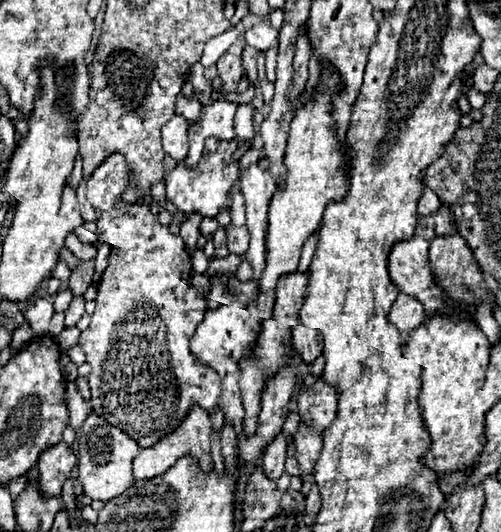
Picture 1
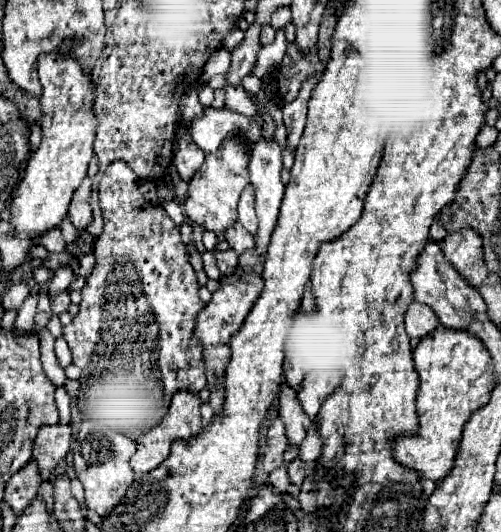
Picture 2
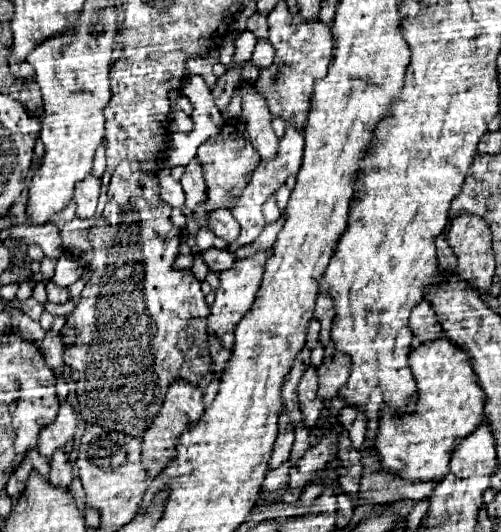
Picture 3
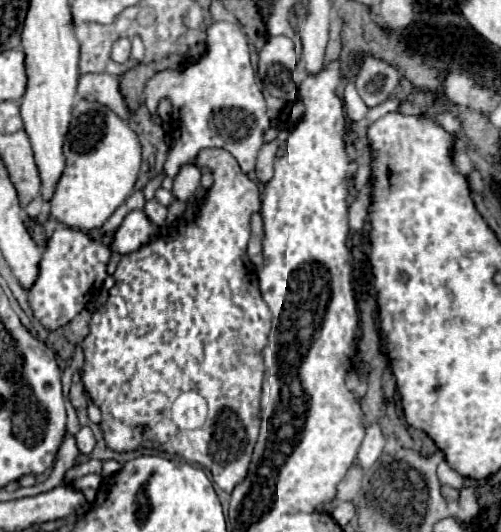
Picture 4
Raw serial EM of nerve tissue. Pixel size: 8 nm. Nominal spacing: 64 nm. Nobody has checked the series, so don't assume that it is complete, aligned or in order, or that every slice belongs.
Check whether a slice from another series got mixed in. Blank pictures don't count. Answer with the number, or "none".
4

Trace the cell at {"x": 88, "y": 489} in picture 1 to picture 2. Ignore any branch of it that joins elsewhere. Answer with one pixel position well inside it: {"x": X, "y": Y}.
{"x": 101, "y": 459}

